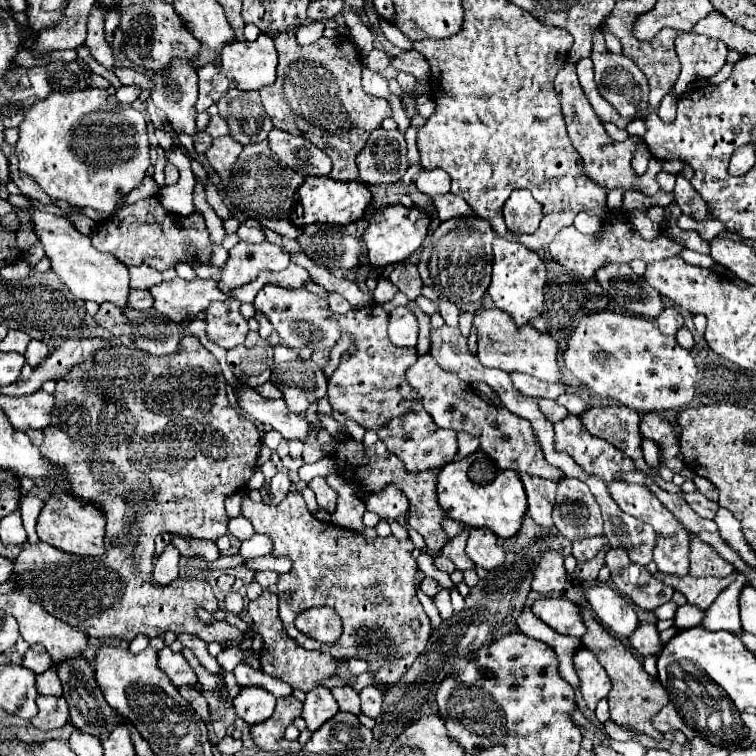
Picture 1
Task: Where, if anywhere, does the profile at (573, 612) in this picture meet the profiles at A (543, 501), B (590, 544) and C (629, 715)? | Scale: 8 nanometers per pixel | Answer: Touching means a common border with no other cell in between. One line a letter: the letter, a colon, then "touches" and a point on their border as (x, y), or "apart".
A: apart
B: apart
C: touches (583, 622)

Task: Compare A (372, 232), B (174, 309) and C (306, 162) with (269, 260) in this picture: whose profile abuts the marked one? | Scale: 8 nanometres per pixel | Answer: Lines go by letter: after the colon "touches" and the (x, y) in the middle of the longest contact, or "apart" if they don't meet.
A: apart
B: touches (221, 289)
C: apart

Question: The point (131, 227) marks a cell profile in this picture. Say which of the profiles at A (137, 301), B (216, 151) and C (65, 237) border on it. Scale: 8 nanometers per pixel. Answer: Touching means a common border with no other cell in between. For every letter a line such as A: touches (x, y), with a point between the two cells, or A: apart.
A: apart
B: apart
C: touches (109, 252)

